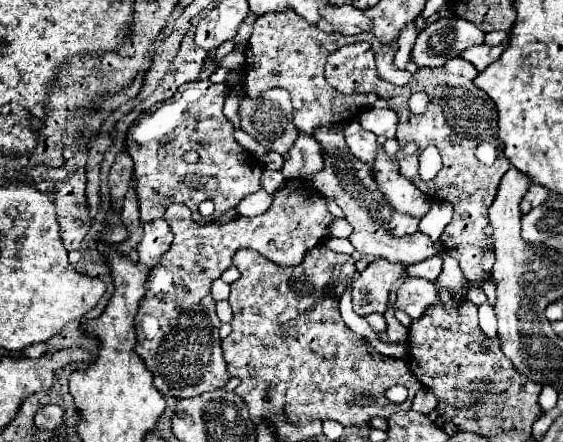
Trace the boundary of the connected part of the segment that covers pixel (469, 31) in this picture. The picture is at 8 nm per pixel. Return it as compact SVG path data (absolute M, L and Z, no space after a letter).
M440 19L428 25L416 39L412 61L418 67L442 67L464 49L484 43L484 31L466 19Z

